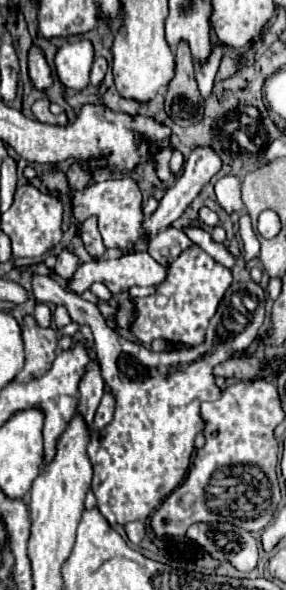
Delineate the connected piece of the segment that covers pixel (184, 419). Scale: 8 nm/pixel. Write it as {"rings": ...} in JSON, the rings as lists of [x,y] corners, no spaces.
{"rings":[[[32,277],[32,287],[38,303],[54,303],[64,305],[78,325],[90,325],[94,333],[94,351],[98,355],[102,367],[102,379],[110,387],[112,395],[116,397],[116,413],[114,421],[104,429],[92,433],[88,443],[88,457],[94,467],[92,491],[98,501],[98,511],[110,525],[126,525],[130,521],[146,521],[152,511],[178,487],[190,467],[190,457],[194,451],[194,437],[204,429],[200,419],[200,405],[202,401],[216,401],[220,397],[220,389],[214,383],[212,367],[226,361],[232,353],[246,349],[258,335],[266,311],[266,295],[264,289],[254,281],[232,283],[224,293],[224,299],[210,319],[210,327],[206,331],[206,341],[198,347],[184,347],[182,351],[168,351],[168,353],[154,353],[140,343],[124,339],[120,333],[110,329],[100,315],[98,307],[76,293],[66,291],[56,279],[52,277]]]}

